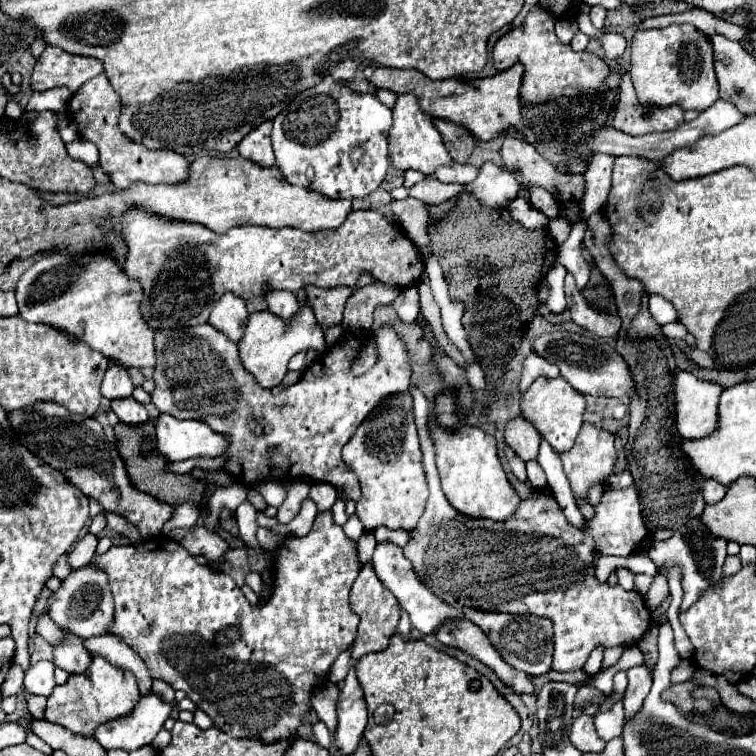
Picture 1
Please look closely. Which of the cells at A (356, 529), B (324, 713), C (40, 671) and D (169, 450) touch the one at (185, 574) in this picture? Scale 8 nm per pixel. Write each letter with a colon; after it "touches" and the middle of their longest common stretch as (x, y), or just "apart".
A: touches (347, 536)
B: touches (311, 693)
C: apart
D: apart

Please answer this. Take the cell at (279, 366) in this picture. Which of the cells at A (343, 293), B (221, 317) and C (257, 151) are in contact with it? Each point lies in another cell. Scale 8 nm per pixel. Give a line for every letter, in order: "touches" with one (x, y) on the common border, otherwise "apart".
A: touches (316, 320)
B: touches (244, 328)
C: apart

